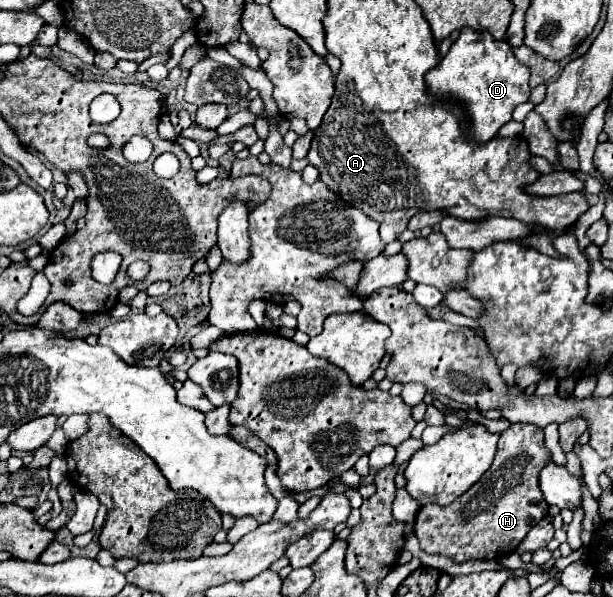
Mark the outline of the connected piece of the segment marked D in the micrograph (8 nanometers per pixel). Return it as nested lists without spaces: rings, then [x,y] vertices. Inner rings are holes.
[[[463,26],[459,38],[453,42],[441,64],[427,72],[427,86],[431,96],[445,96],[463,100],[471,120],[471,136],[477,142],[489,142],[499,128],[511,120],[517,104],[529,100],[529,68],[519,64],[513,48],[505,40],[493,40],[489,32],[477,32]]]

